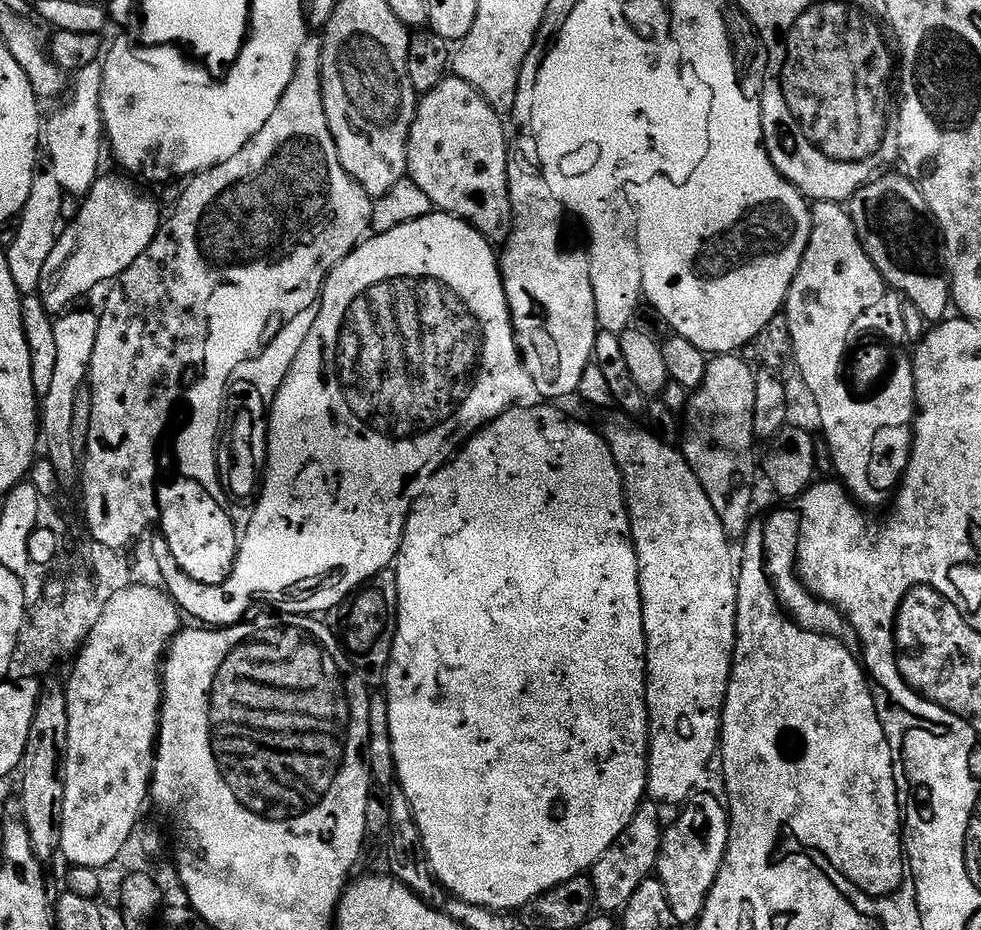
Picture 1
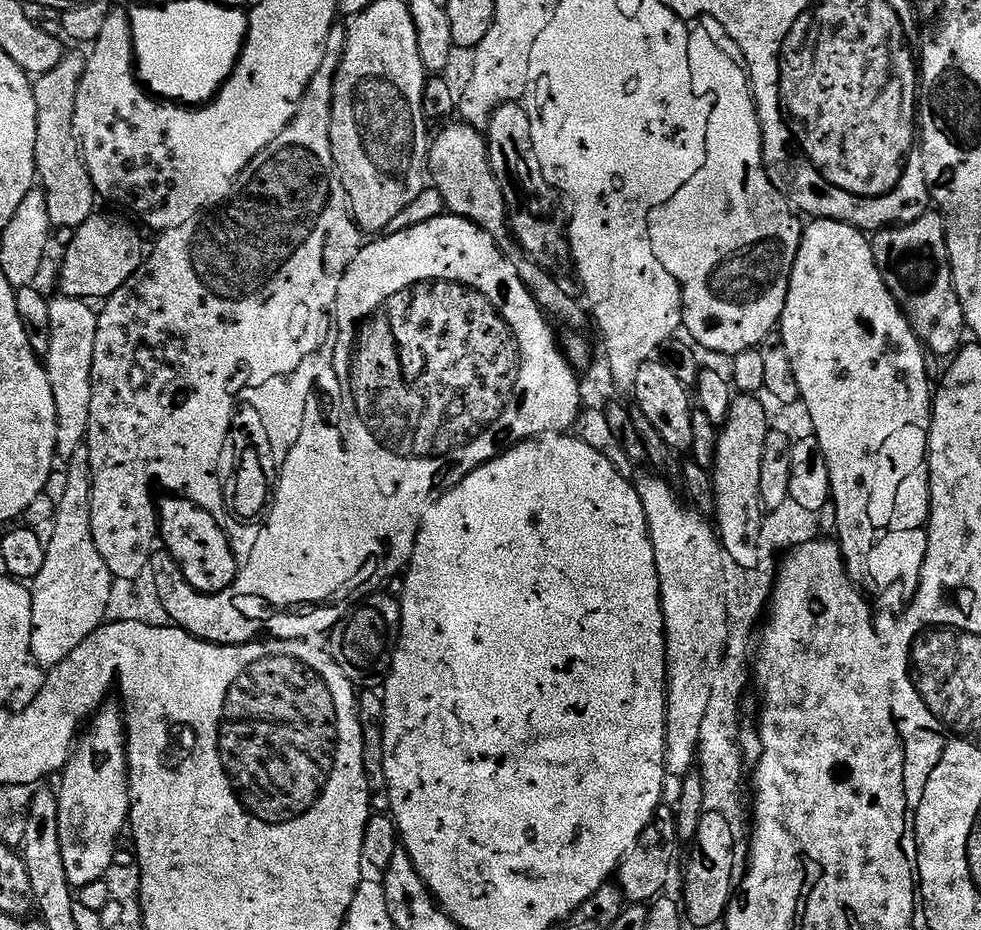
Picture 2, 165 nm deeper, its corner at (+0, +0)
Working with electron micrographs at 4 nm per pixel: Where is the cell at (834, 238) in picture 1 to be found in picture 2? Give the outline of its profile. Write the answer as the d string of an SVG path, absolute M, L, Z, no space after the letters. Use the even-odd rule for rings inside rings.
M813 219L812 225L803 229L796 261L792 267L792 277L788 283L788 297L786 306L778 316L778 331L784 339L788 360L792 363L792 372L797 380L800 400L804 408L808 411L808 416L812 419L812 428L815 439L824 448L824 457L830 470L830 486L832 487L830 499L837 506L837 527L835 535L844 542L847 549L848 573L857 585L869 588L872 592L887 593L889 588L897 587L905 593L915 592L920 584L920 571L924 565L924 555L926 546L930 540L912 540L908 548L872 548L872 540L884 540L880 536L880 528L884 532L900 532L900 528L913 528L913 525L920 524L924 519L924 513L930 510L929 503L929 478L928 478L928 431L931 428L931 401L932 392L924 385L923 365L920 362L920 351L924 345L921 344L916 336L916 329L908 322L904 315L904 309L900 307L892 291L888 288L888 283L882 278L882 274L876 265L876 259L872 253L872 245L869 237L863 231L855 228L851 224L843 224L842 221Z

